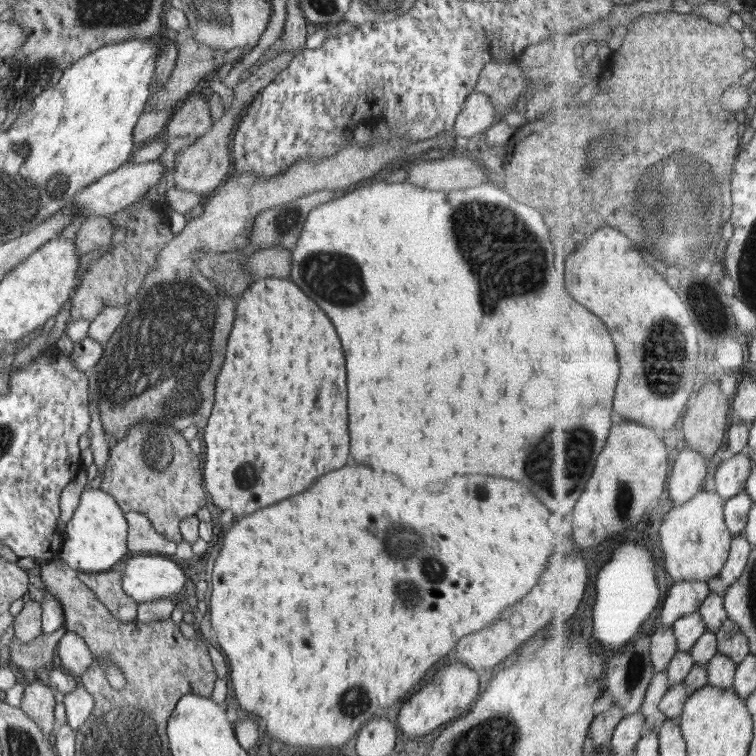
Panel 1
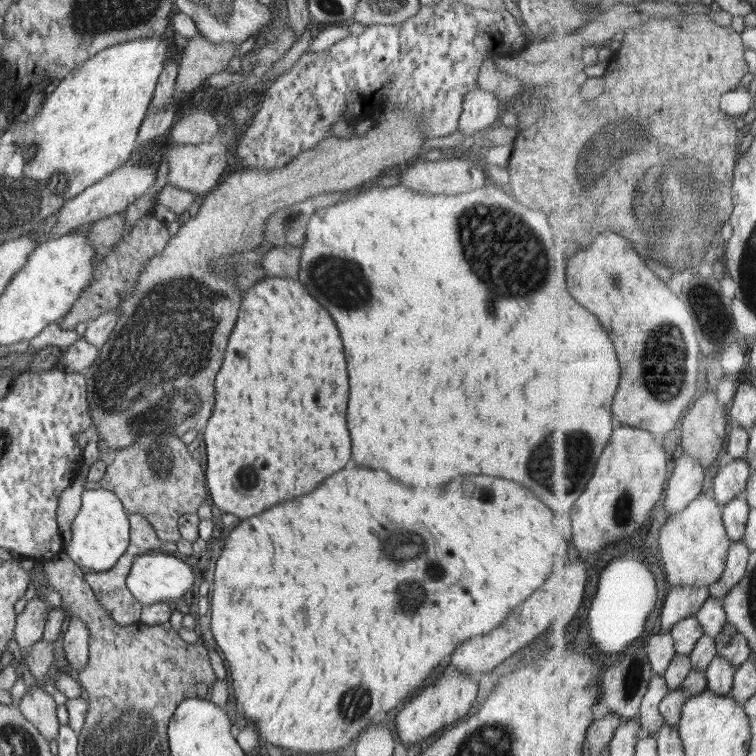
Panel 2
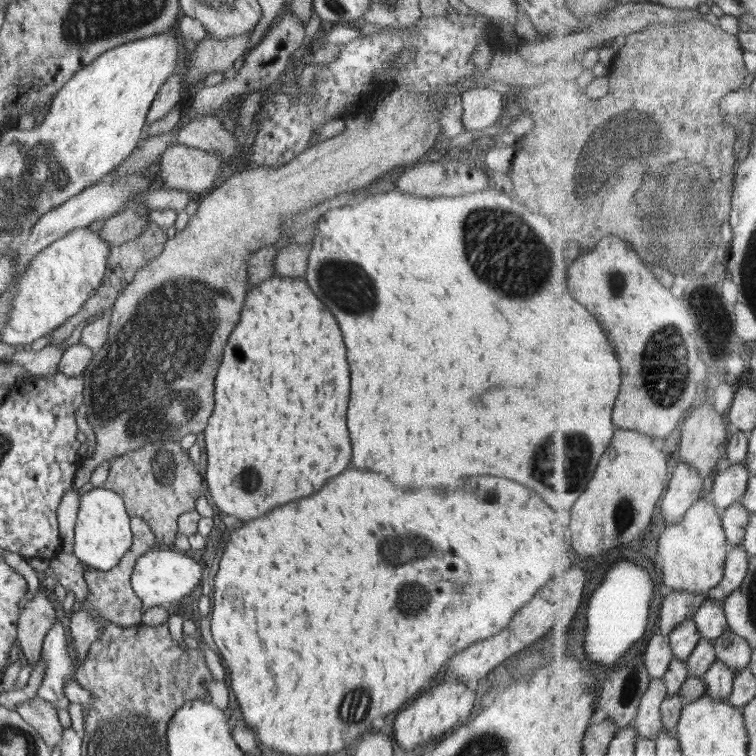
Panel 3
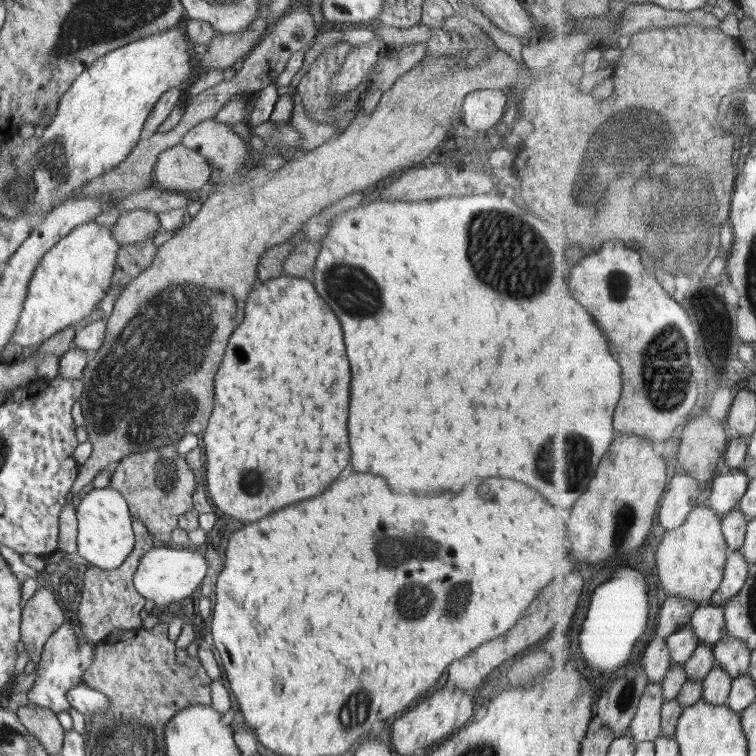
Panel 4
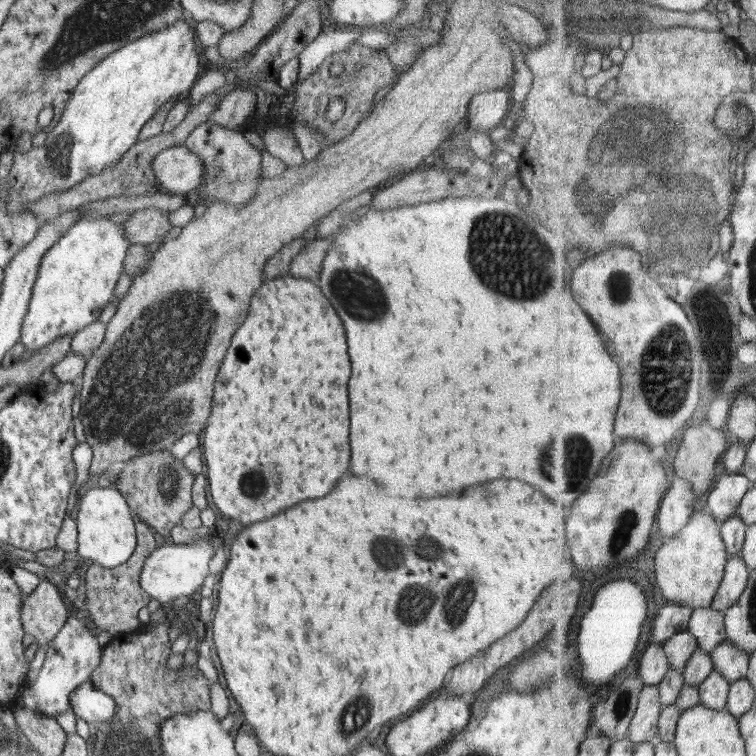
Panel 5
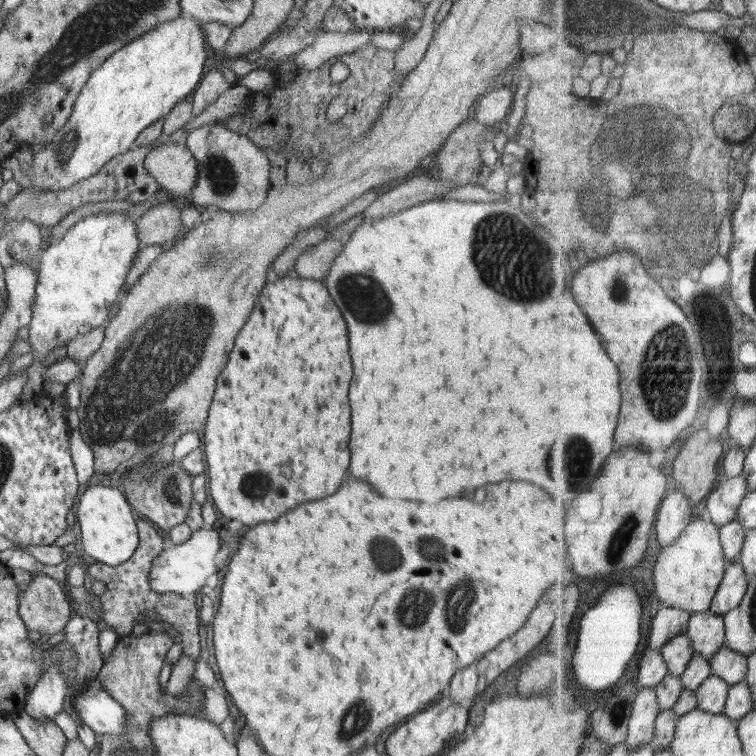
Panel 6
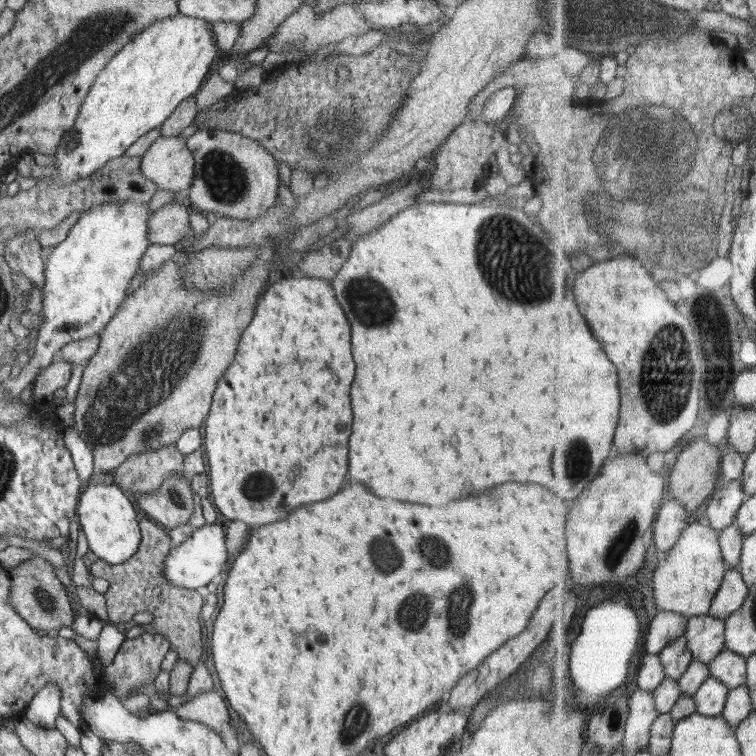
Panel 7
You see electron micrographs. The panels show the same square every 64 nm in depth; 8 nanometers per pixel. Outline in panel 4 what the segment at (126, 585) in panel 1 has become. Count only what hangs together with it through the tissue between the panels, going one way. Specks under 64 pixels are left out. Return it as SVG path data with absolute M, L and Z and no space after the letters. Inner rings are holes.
M171 544L153 547L139 560L133 576L133 585L146 600L152 600L160 609L163 609L172 602L182 599L188 601L192 597L192 592L202 585L202 580L207 575L204 550L194 551Z

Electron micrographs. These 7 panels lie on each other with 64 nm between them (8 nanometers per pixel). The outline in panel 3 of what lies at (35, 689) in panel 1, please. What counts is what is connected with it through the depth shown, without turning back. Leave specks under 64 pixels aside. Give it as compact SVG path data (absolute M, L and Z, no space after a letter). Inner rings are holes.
M39 696L16 703L16 709L24 722L27 722L51 748L57 746L63 735L63 727L58 721L56 709Z

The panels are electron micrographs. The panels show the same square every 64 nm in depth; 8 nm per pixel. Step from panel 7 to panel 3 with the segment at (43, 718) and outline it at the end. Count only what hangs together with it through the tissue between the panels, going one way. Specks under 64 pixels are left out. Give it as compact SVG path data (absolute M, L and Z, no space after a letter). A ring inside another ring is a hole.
M58 618L44 637L41 658L44 659L46 669L37 696L49 702L56 710L67 709L70 702L64 694L64 686L75 680L77 669L82 664L73 650L70 650L68 635Z

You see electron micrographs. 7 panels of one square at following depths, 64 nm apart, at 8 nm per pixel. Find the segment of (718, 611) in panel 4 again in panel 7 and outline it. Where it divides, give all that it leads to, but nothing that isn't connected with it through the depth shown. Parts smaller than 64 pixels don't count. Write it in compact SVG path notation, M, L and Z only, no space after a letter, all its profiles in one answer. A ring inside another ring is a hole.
M714 615L691 617L687 637L695 658L712 664L727 648L727 620Z

